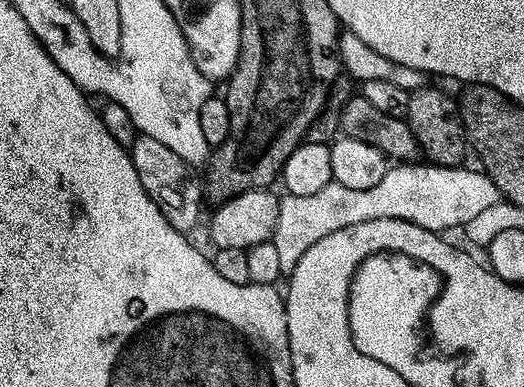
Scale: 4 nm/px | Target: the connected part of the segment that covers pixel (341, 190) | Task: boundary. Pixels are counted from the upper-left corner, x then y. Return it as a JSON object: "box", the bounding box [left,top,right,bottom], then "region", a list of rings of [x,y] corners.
{"box":[271,164,502,275],"region":[[[396,164],[374,184],[374,188],[346,188],[330,181],[326,188],[318,188],[311,196],[294,196],[285,193],[280,198],[278,224],[271,241],[278,251],[281,275],[291,275],[306,248],[314,248],[324,238],[336,235],[338,228],[362,224],[366,220],[406,220],[427,230],[448,232],[462,228],[473,216],[502,201],[500,189],[483,169],[464,170],[459,166],[433,166],[423,164]]]}

